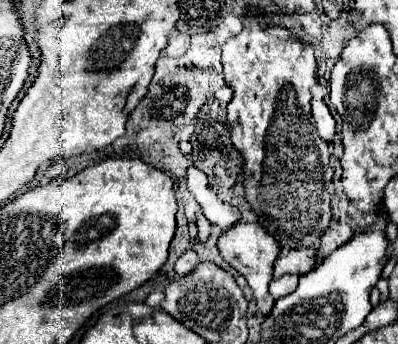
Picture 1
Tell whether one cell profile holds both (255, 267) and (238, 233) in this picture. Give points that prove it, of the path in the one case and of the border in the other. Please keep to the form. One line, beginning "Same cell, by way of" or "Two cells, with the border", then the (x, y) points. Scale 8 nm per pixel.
Same cell, by way of (245, 249)

